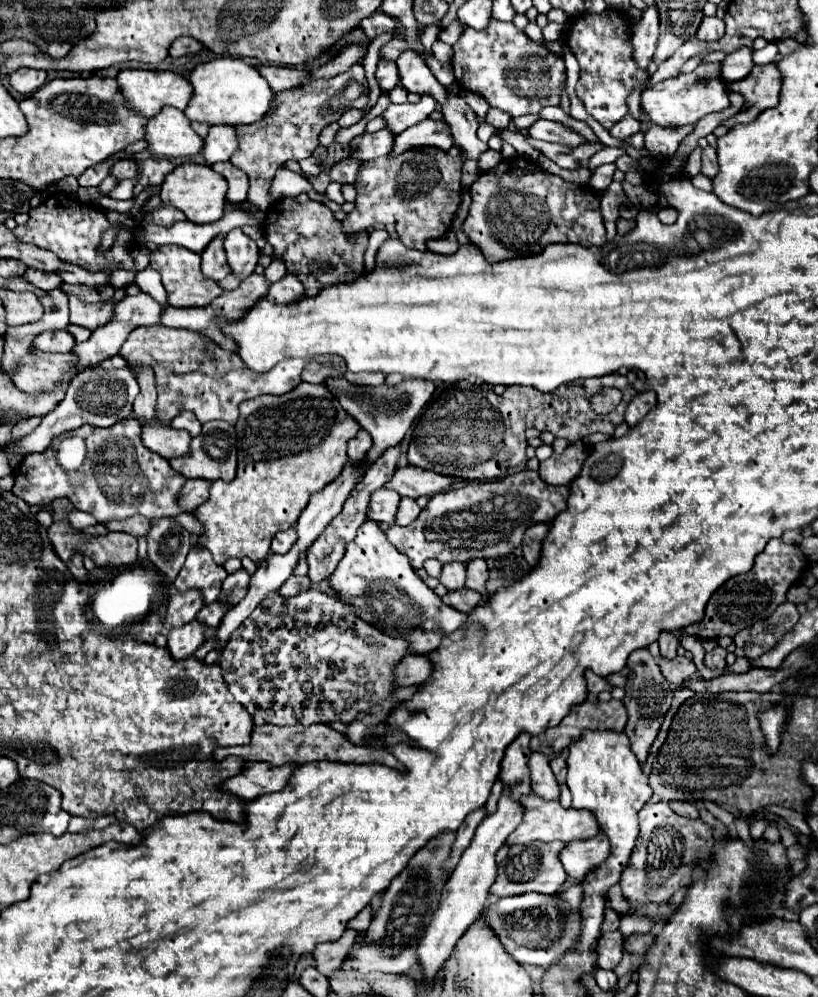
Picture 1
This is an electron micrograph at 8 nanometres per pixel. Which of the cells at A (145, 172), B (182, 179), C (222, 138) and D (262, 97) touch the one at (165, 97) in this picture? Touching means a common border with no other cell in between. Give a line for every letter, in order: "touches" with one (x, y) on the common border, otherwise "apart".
A: apart
B: apart
C: apart
D: touches (191, 94)

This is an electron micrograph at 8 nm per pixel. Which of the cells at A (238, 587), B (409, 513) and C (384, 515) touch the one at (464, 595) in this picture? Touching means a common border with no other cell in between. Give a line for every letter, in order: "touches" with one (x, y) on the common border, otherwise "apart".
A: apart
B: apart
C: apart

